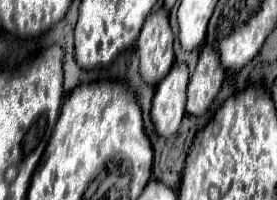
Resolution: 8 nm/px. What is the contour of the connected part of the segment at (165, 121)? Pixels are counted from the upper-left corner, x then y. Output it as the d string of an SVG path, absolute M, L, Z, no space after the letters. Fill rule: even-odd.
M175 63L167 77L157 85L153 95L151 119L161 137L173 137L185 115L185 91L189 71L185 63Z

